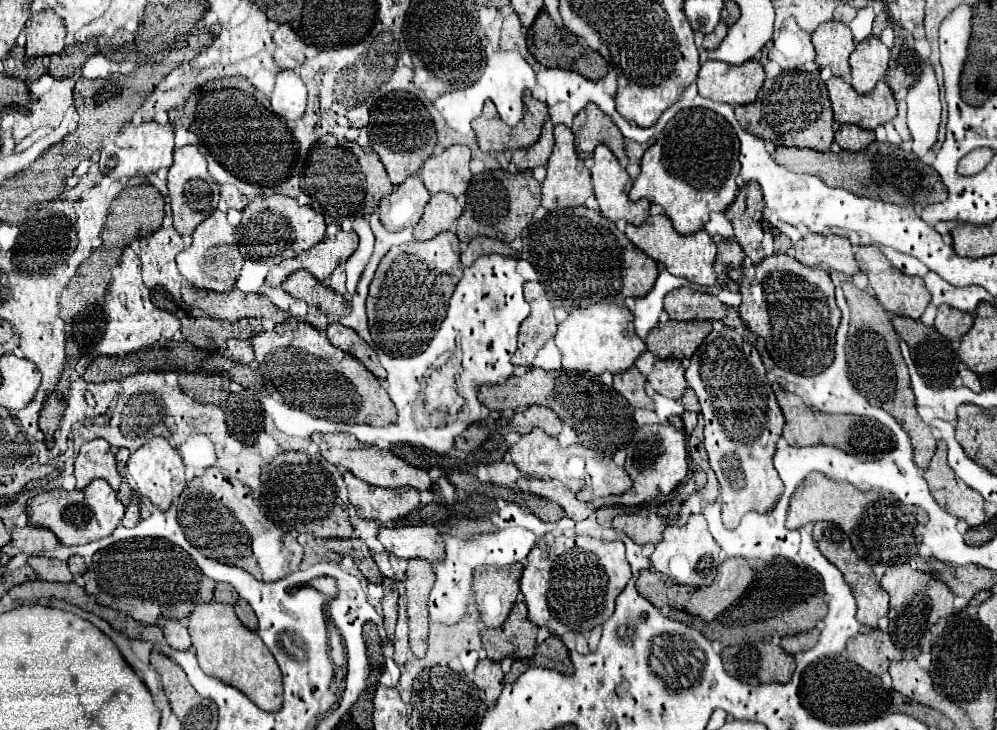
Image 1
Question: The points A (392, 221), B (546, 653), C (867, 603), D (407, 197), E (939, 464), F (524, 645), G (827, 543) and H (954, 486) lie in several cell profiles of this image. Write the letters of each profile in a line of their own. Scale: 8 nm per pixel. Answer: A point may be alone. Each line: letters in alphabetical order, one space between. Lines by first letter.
A D
B
C G
E H
F

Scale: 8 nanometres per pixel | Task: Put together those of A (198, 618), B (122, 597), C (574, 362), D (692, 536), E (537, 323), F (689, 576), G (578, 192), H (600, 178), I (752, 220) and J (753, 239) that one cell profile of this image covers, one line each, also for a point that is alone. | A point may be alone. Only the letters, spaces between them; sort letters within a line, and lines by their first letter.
A
B
C
D F
E
G
H
I J

